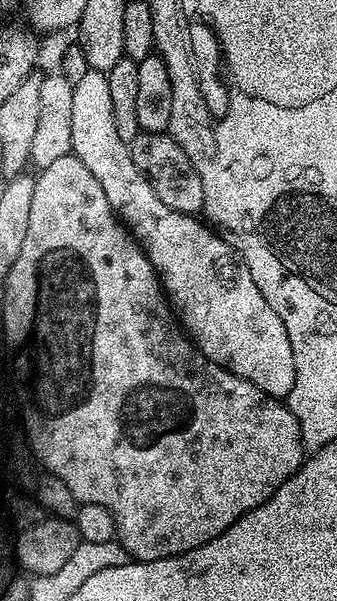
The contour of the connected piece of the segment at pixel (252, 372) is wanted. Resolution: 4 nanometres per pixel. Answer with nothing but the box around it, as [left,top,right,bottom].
[70,69,294,401]

